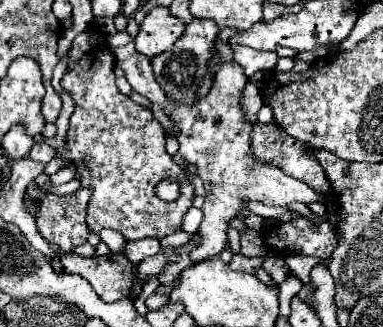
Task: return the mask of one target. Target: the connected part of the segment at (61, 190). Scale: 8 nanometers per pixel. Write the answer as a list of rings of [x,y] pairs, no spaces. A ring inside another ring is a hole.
[[[72,179],[68,183],[61,185],[43,185],[38,186],[40,190],[48,193],[54,193],[58,196],[65,196],[71,194],[80,188],[80,182],[76,179]]]

